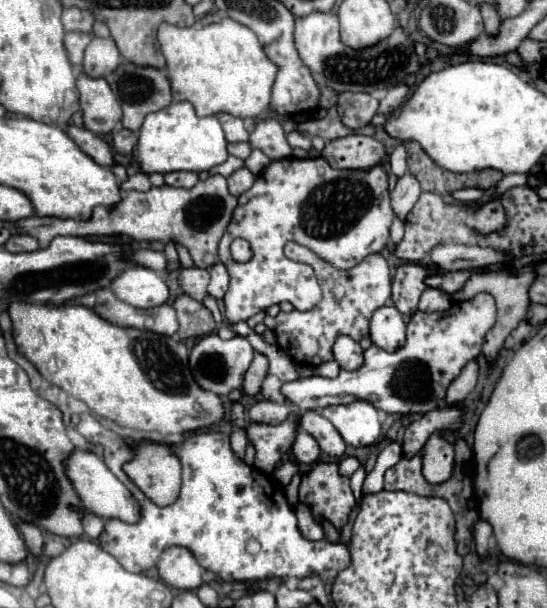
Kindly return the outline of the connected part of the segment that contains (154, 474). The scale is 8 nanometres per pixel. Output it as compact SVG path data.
M142 437L136 439L132 445L132 459L124 463L124 473L136 483L136 487L156 505L164 507L170 505L178 499L180 493L180 479L182 479L182 465L180 459L172 447L172 443L168 441L160 441L160 439L150 439L150 437Z

